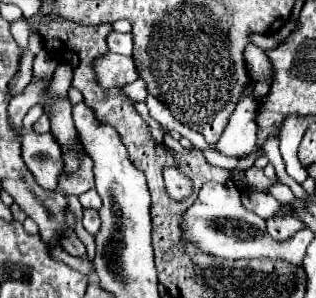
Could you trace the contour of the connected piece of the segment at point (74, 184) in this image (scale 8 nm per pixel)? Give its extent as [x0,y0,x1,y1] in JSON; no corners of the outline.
[58,153,94,195]

